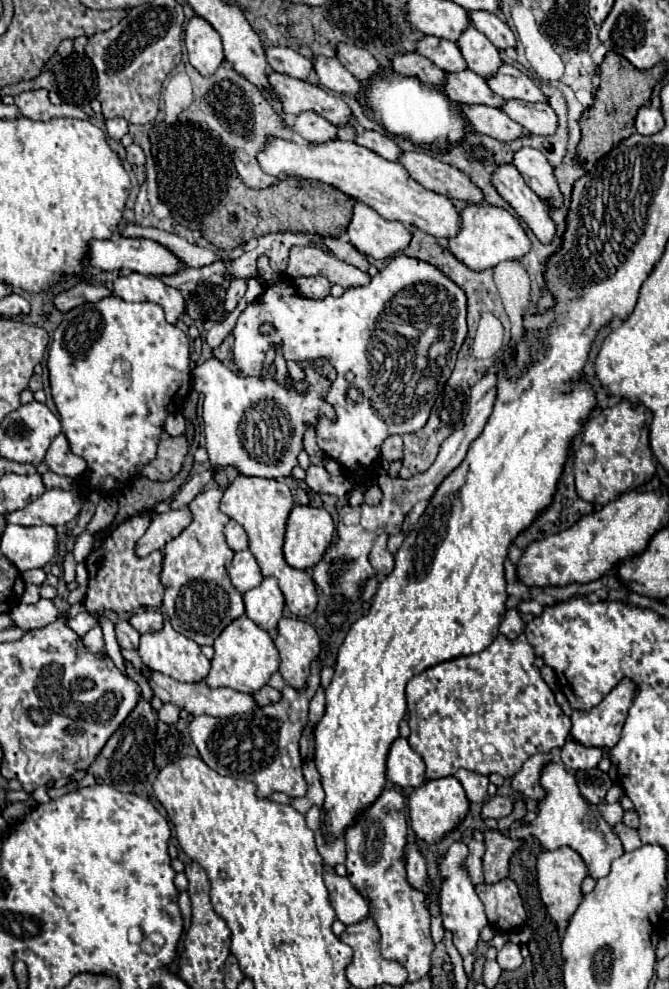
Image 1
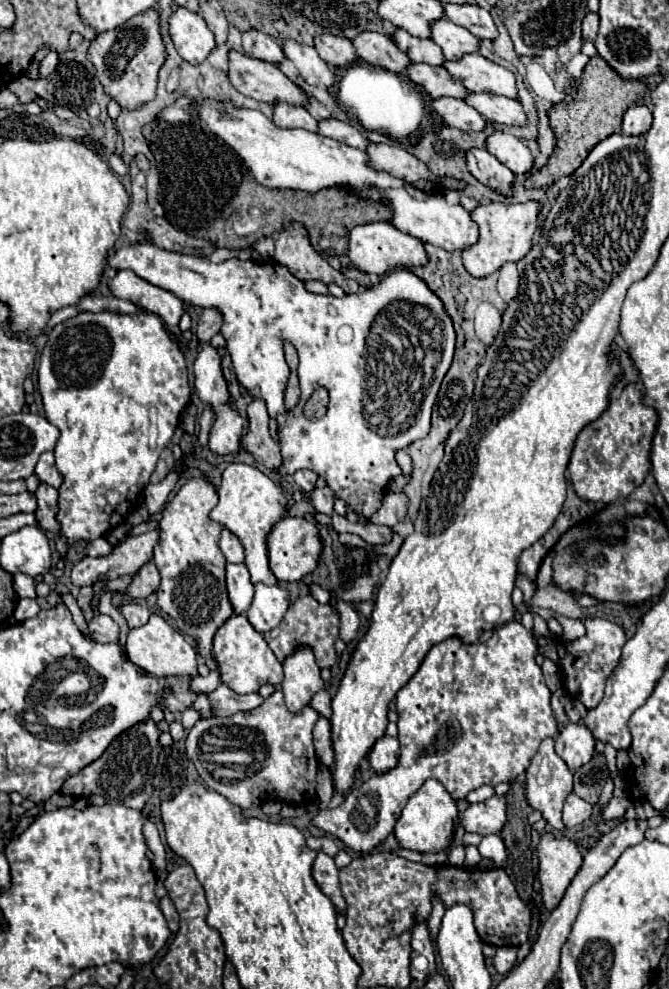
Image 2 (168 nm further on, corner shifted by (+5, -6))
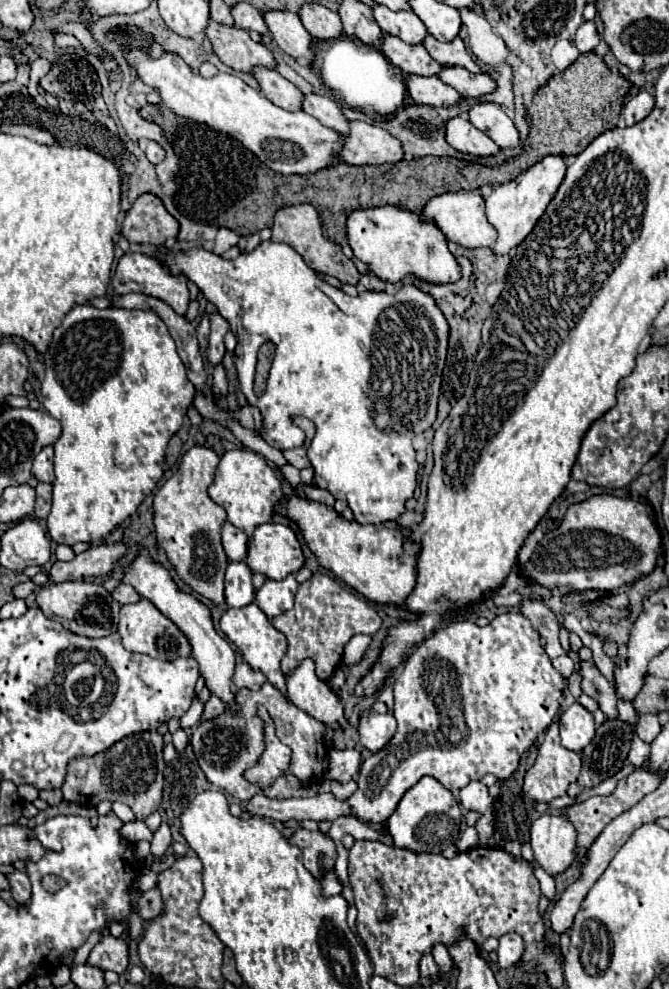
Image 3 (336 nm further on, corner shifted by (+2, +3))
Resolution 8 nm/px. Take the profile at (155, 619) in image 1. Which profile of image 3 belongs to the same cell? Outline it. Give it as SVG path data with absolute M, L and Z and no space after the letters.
M118 583L118 587L112 591L112 597L120 603L120 605L126 605L126 603L136 603L140 599L140 595L134 591L134 587L130 587L128 583Z

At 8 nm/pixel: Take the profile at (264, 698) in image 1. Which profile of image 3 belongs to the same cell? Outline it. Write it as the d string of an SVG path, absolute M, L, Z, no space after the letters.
M210 697L210 701L204 705L204 713L202 713L202 721L208 721L208 719L214 719L218 715L222 715L222 711L226 709L226 705L218 699L218 697Z

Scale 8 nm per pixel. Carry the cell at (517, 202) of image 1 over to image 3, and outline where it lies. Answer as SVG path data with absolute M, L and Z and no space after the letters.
M450 117L446 119L444 127L446 141L462 153L486 157L500 151L500 147L484 131L478 131L466 117Z

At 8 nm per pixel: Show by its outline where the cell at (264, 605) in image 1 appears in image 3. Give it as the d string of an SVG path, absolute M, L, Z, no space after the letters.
M288 575L282 581L266 579L262 589L258 589L256 593L256 603L268 615L268 619L274 619L284 611L292 609L296 589L298 589L298 581L294 579L294 575Z

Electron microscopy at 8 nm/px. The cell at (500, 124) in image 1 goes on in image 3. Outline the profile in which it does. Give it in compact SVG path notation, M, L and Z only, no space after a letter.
M410 75L406 79L406 91L412 103L422 103L432 107L448 107L460 99L460 95L450 85L442 83L438 77Z

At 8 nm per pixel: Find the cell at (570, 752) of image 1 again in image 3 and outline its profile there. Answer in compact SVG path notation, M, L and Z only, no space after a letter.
M578 701L564 709L560 717L560 737L566 749L580 753L592 741L594 731L594 717Z

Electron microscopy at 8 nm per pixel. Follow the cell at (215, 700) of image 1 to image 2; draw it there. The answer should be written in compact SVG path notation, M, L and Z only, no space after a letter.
M197 694L197 700L195 704L191 704L193 710L197 710L201 714L201 718L211 718L213 716L213 704L209 700L209 694Z

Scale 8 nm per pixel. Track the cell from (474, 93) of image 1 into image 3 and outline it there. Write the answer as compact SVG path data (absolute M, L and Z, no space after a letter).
M384 35L380 39L380 51L394 63L404 75L436 75L440 63L434 61L422 45L410 45L398 39L396 35Z

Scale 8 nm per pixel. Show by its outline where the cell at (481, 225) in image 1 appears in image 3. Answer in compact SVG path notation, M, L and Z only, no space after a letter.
M546 155L544 159L530 165L526 171L522 171L510 183L502 183L494 187L494 191L486 197L486 217L498 231L498 239L492 247L496 255L504 255L510 249L514 249L534 229L536 221L546 211L550 199L556 195L566 175L566 161L568 161L566 155Z

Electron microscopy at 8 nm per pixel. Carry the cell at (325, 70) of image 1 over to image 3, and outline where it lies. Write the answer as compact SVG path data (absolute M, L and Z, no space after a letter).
M266 11L264 15L266 27L272 33L272 39L276 45L294 57L300 63L312 63L314 61L314 49L312 49L312 37L302 27L300 17L292 11Z

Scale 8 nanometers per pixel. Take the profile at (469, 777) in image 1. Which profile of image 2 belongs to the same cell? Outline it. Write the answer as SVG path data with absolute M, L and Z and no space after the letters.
M479 786L479 788L475 788L475 790L471 790L463 800L465 802L483 802L483 800L487 800L487 798L491 798L495 792L493 792L493 788L491 786Z

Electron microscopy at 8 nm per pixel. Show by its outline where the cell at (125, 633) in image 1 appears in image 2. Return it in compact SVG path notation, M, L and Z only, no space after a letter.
M99 614L93 618L93 622L89 624L89 630L95 636L95 642L103 642L103 644L117 644L119 642L119 626L113 618Z

